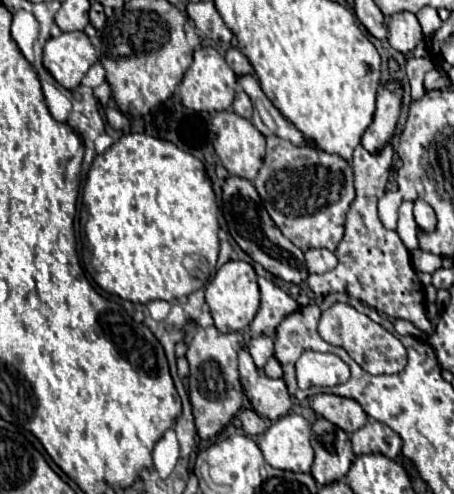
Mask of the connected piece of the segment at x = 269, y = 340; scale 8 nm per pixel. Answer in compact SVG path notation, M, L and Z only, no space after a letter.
M261 336L261 338L255 338L249 342L249 354L253 356L255 360L255 366L259 370L263 370L265 362L273 356L273 336Z

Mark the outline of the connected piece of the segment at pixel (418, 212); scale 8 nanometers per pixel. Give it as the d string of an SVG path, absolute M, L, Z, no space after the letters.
M415 200L415 220L417 220L417 226L419 226L421 230L427 230L427 232L435 230L435 224L437 224L435 212L433 212L431 206L429 206L427 202L423 202L423 200Z

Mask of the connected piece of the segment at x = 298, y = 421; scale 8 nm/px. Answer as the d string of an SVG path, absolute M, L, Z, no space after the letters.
M301 414L279 418L261 438L259 448L269 466L291 472L309 472L313 464L311 424Z

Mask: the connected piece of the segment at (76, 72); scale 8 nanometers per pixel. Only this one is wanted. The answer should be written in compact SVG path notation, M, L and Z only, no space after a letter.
M63 32L59 38L49 38L43 48L43 66L67 90L73 90L75 86L79 86L83 76L95 62L97 62L97 52L85 32Z

